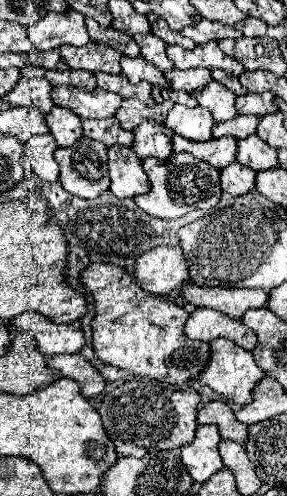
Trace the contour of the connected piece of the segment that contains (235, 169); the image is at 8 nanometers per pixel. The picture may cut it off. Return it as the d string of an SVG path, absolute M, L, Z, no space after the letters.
M233 162L221 170L221 188L231 196L247 194L249 190L255 188L253 184L255 184L255 172L251 168Z

